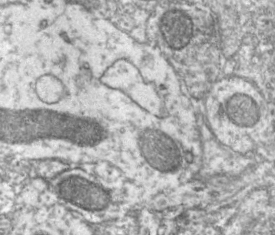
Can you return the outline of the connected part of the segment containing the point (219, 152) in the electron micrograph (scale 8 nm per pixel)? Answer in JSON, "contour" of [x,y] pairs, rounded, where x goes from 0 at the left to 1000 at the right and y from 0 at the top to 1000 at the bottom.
{"contour":[[[738,481],[720,485],[716,528],[738,638],[735,706],[716,757],[749,766],[793,740],[858,757],[938,689],[924,655],[876,655],[800,604],[756,536]]]}

